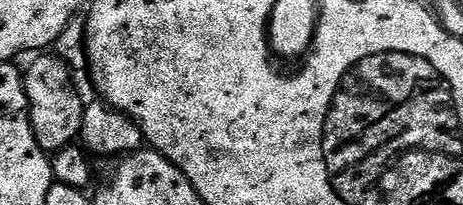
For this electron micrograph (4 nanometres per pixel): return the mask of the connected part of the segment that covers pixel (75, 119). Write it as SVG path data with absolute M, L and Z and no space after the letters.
M53 53L38 54L34 58L37 60L29 68L24 68L23 78L33 132L41 148L47 153L52 153L63 149L80 136L85 103L69 80L68 65L49 54Z

